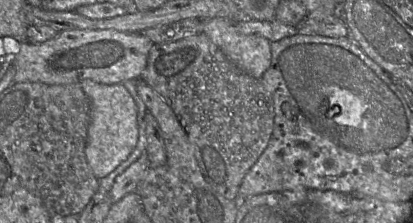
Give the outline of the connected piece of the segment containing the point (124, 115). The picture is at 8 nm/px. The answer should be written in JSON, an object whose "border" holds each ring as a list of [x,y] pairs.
{"border":[[[84,79],[80,85],[90,101],[85,155],[94,175],[100,180],[123,163],[137,144],[137,105],[123,83],[107,85]]]}

